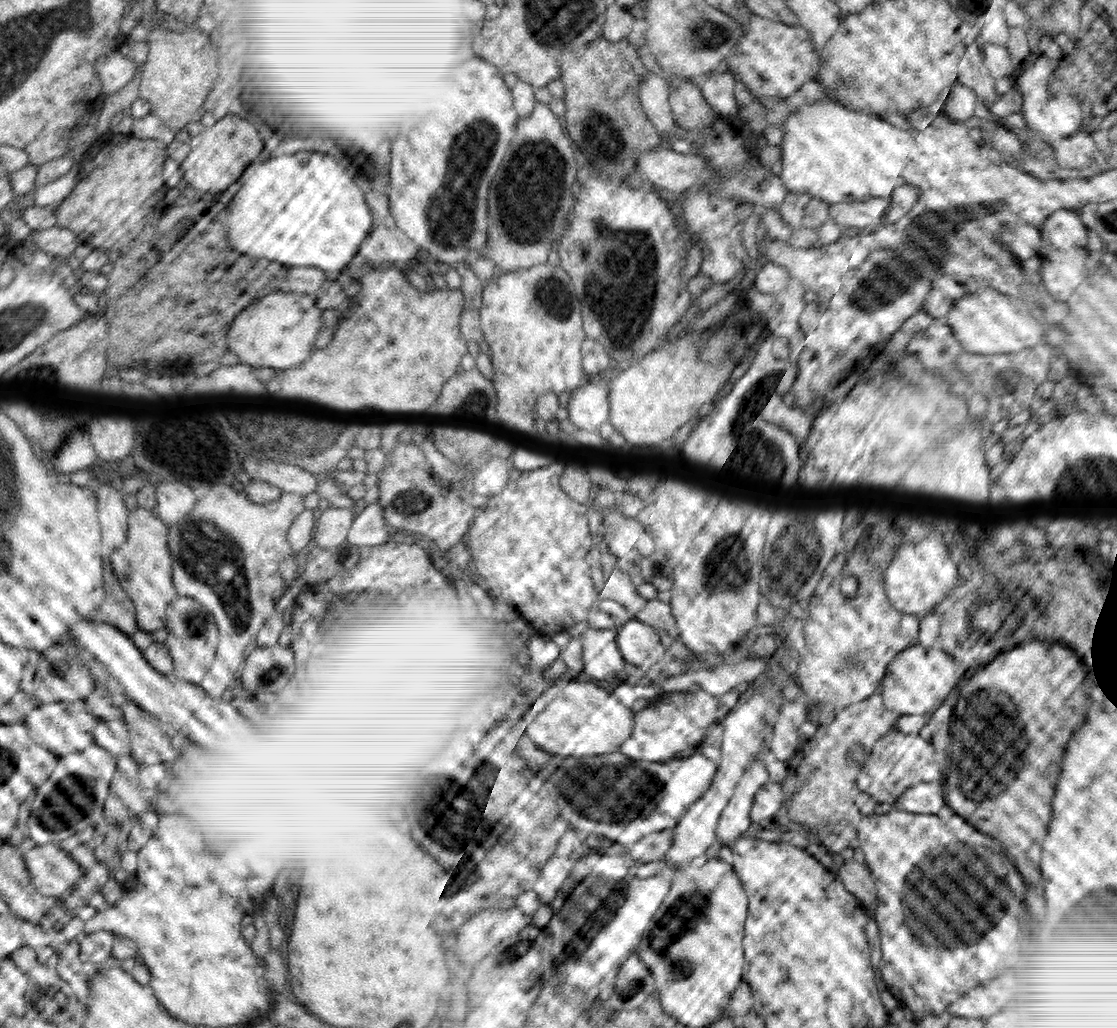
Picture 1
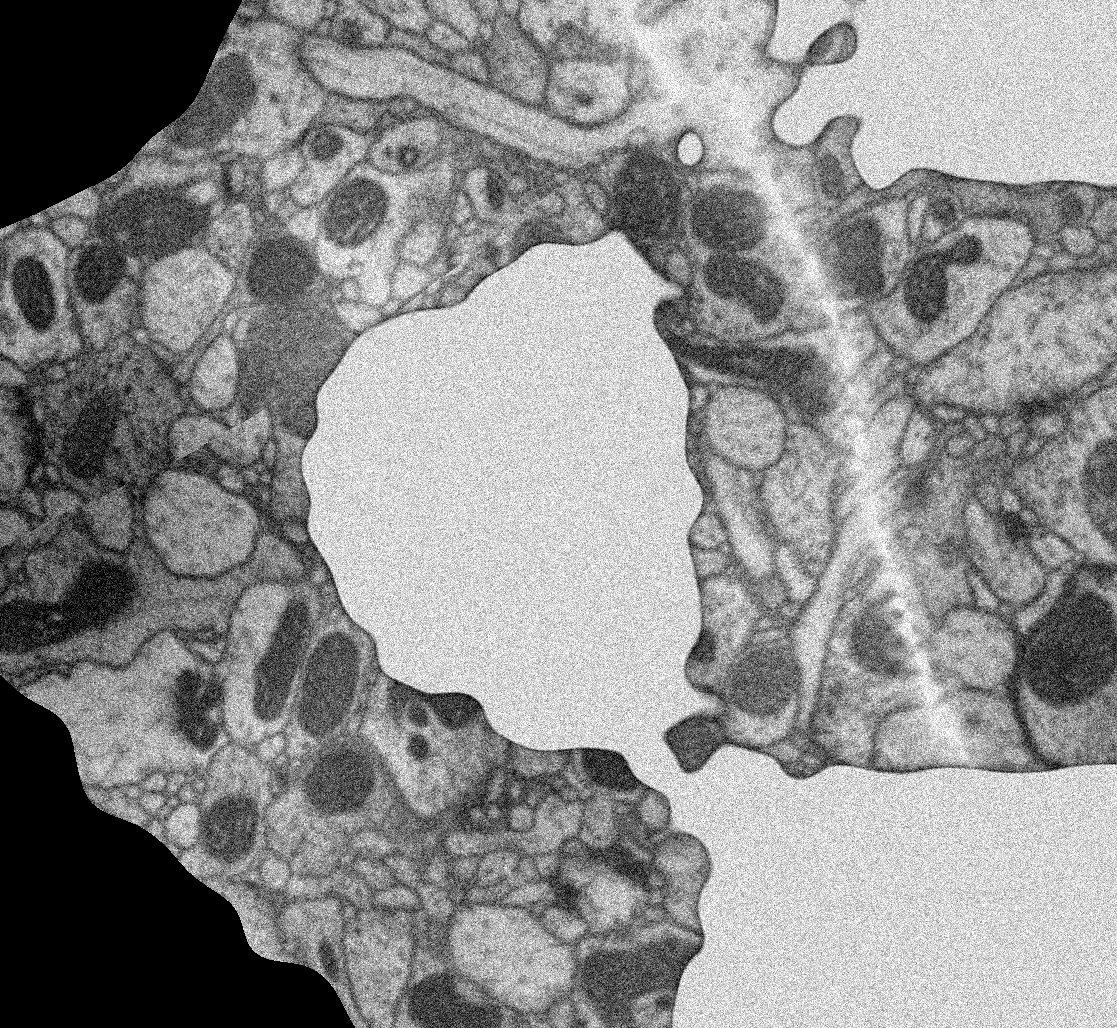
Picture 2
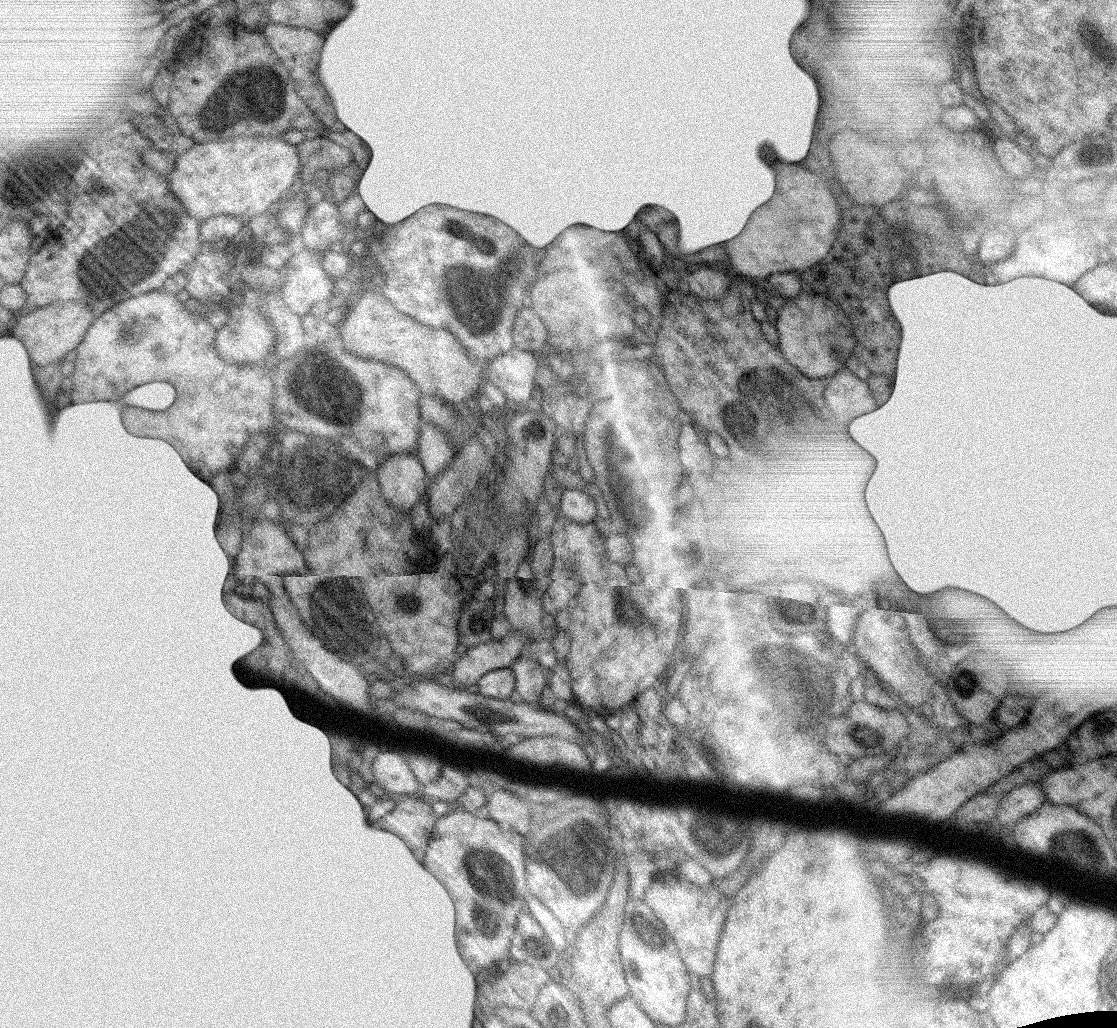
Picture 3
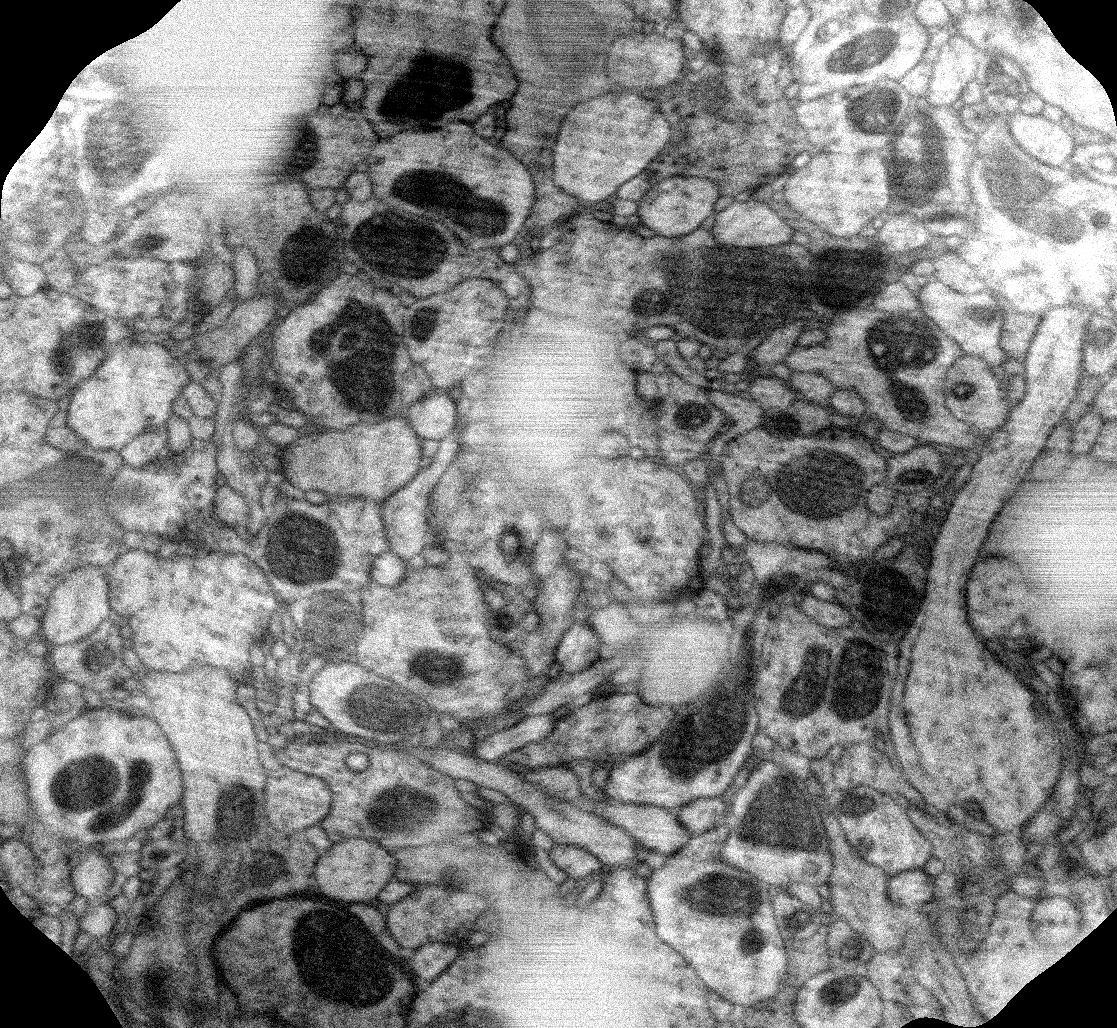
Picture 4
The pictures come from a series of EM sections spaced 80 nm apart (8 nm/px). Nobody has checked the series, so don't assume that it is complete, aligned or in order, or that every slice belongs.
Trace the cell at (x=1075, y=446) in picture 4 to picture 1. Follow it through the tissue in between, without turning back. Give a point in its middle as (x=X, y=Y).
(x=112, y=735)

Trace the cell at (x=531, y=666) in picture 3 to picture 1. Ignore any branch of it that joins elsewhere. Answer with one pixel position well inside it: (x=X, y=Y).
(x=602, y=658)

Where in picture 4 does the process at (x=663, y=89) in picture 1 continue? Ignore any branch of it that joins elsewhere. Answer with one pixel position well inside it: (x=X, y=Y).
(x=246, y=267)

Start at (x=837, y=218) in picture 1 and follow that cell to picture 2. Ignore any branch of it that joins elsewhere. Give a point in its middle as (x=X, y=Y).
(x=568, y=926)

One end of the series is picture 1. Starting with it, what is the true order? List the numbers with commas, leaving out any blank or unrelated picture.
1, 4, 2, 3

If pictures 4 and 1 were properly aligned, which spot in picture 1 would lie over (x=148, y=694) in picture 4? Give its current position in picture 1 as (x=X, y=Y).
(x=983, y=451)

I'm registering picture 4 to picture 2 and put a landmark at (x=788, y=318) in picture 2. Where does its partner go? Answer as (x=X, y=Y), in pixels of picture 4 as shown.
(x=768, y=722)

